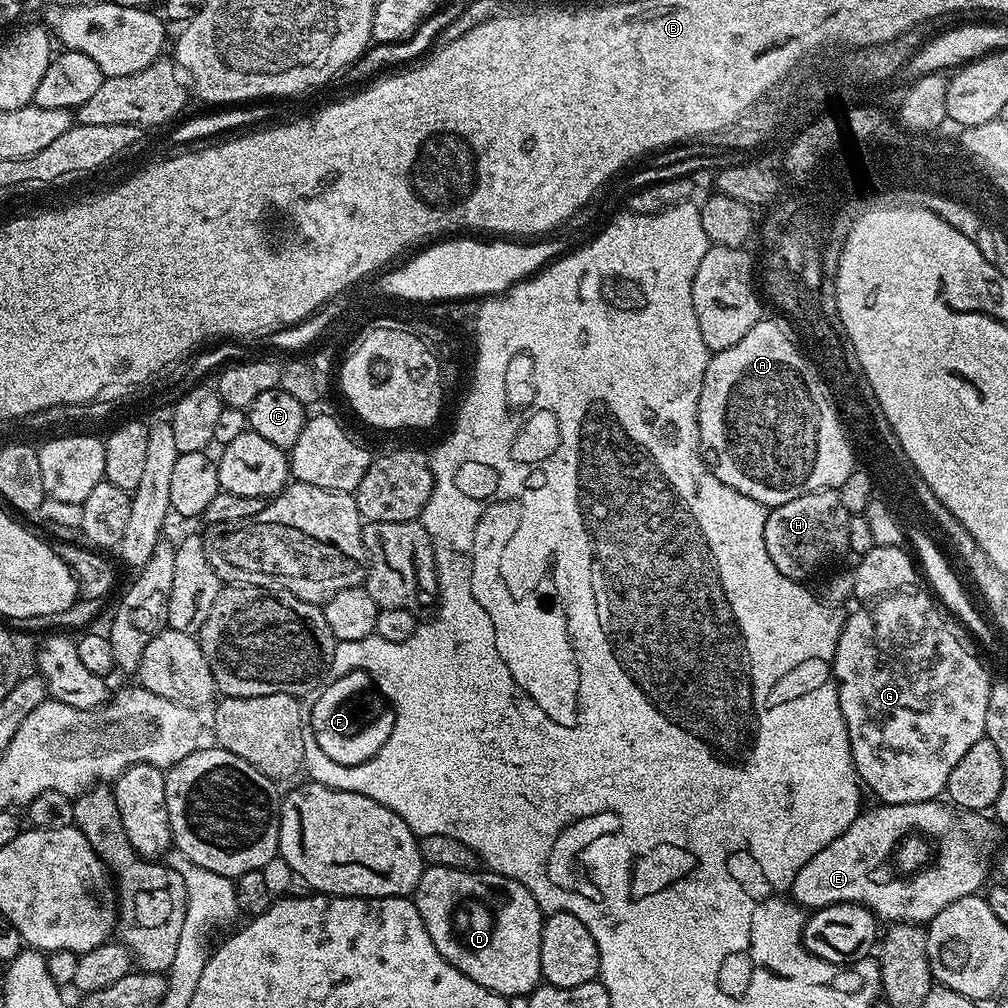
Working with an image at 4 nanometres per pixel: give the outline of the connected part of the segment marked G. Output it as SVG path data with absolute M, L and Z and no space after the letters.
M897 590L881 596L867 606L860 606L857 612L849 611L836 643L836 654L832 658L832 674L836 678L842 718L848 727L848 741L856 774L860 778L861 785L867 791L869 788L877 796L880 804L913 804L935 800L947 789L950 770L958 766L958 761L965 756L966 750L970 750L970 746L974 746L974 742L985 739L986 706L990 702L990 690L994 683L993 677L988 677L983 662L952 633L951 626L944 621L945 613L938 607L937 601L927 591L924 591L925 593L904 591Z

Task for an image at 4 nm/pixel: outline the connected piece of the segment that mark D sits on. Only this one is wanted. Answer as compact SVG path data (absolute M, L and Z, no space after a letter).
M425 867L414 903L442 958L466 978L505 998L527 997L541 983L540 947L546 919L534 894L517 880L491 870Z

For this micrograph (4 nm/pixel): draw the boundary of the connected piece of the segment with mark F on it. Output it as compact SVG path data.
M348 672L329 679L319 692L320 697L311 701L312 729L318 746L331 760L354 766L382 750L390 730L394 730L396 710L368 673Z

